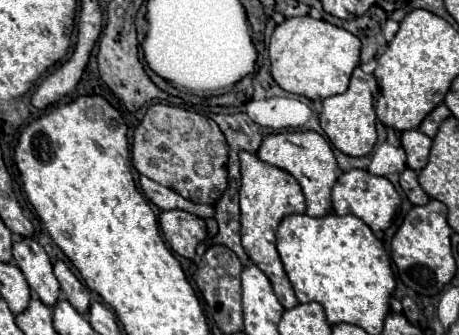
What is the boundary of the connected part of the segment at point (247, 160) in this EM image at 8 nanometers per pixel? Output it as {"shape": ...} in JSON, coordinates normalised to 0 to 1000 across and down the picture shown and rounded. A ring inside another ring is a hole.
{"shape":[[[523,454],[523,513],[527,513],[527,555],[521,561],[523,663],[527,663],[527,734],[536,758],[553,776],[553,788],[584,824],[593,860],[610,896],[610,907],[627,925],[649,907],[636,848],[619,812],[601,746],[601,687],[619,645],[627,639],[658,639],[667,633],[662,579],[649,537],[614,501],[571,484],[558,460]]]}

